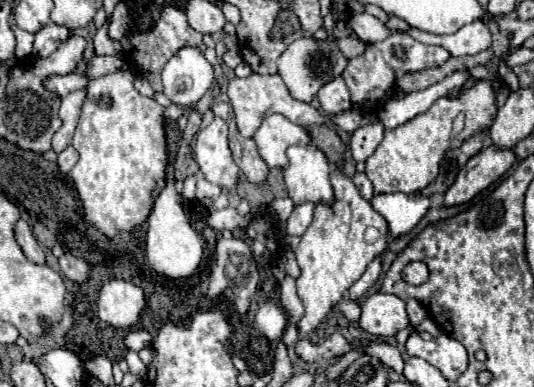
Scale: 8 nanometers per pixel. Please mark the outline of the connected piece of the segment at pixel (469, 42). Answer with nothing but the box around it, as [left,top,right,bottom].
[408,21,492,57]

